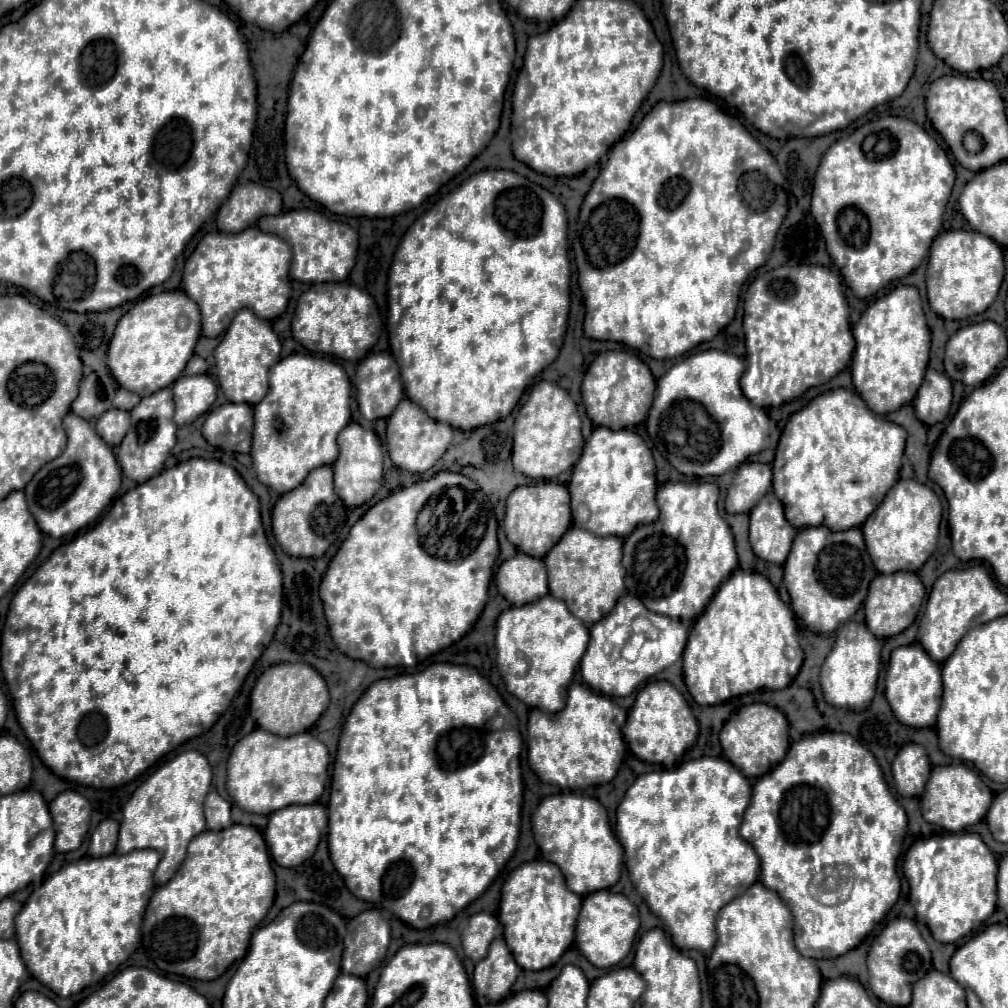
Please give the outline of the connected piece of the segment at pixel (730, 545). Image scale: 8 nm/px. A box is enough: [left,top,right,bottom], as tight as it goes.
[622,482,738,622]

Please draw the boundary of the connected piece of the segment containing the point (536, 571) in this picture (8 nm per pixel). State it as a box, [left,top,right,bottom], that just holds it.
[496,552,548,604]

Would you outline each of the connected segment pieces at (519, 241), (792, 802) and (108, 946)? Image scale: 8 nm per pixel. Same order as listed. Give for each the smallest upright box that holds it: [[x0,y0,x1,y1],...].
[[388,170,570,430],[740,732,906,958],[16,850,160,996]]

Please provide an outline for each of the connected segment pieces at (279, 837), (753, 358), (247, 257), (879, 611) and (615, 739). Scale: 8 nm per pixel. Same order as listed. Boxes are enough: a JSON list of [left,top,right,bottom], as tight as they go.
[[264,804,326,868],[740,264,854,408],[182,226,290,338],[864,572,924,638],[528,684,626,788]]

